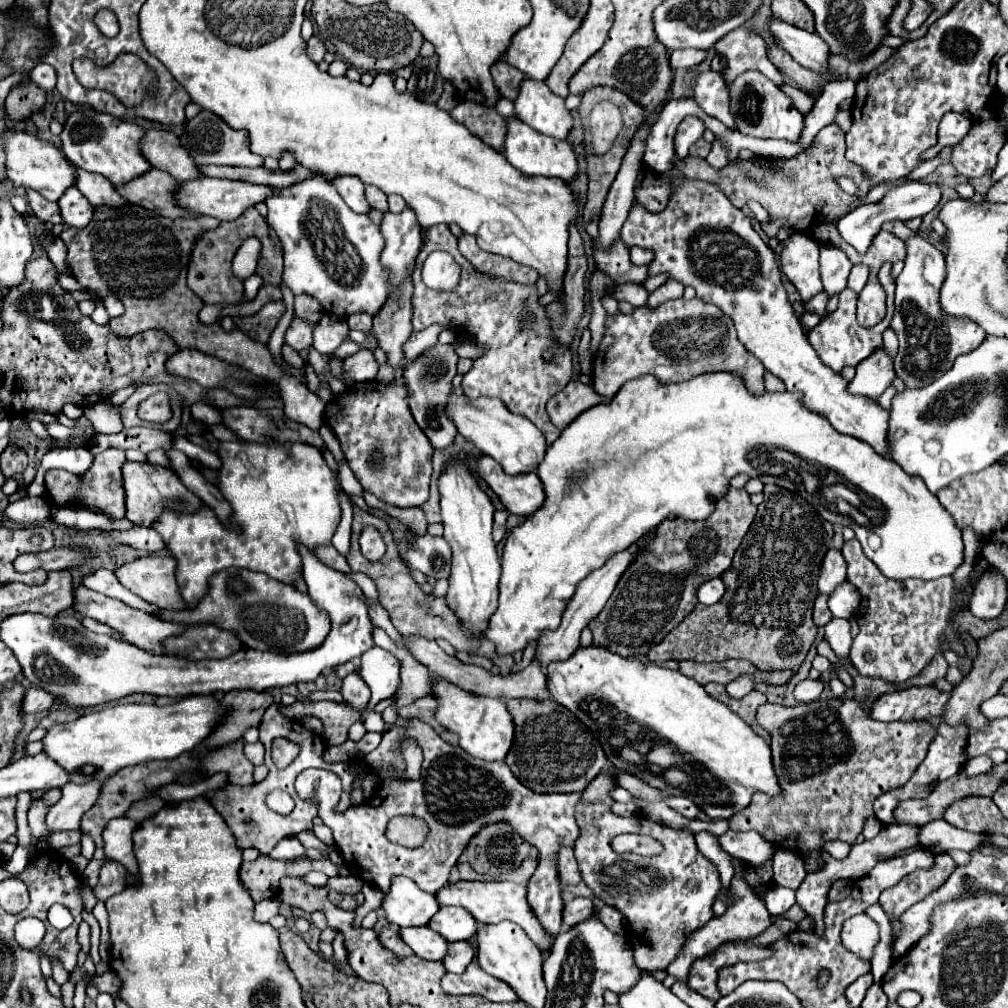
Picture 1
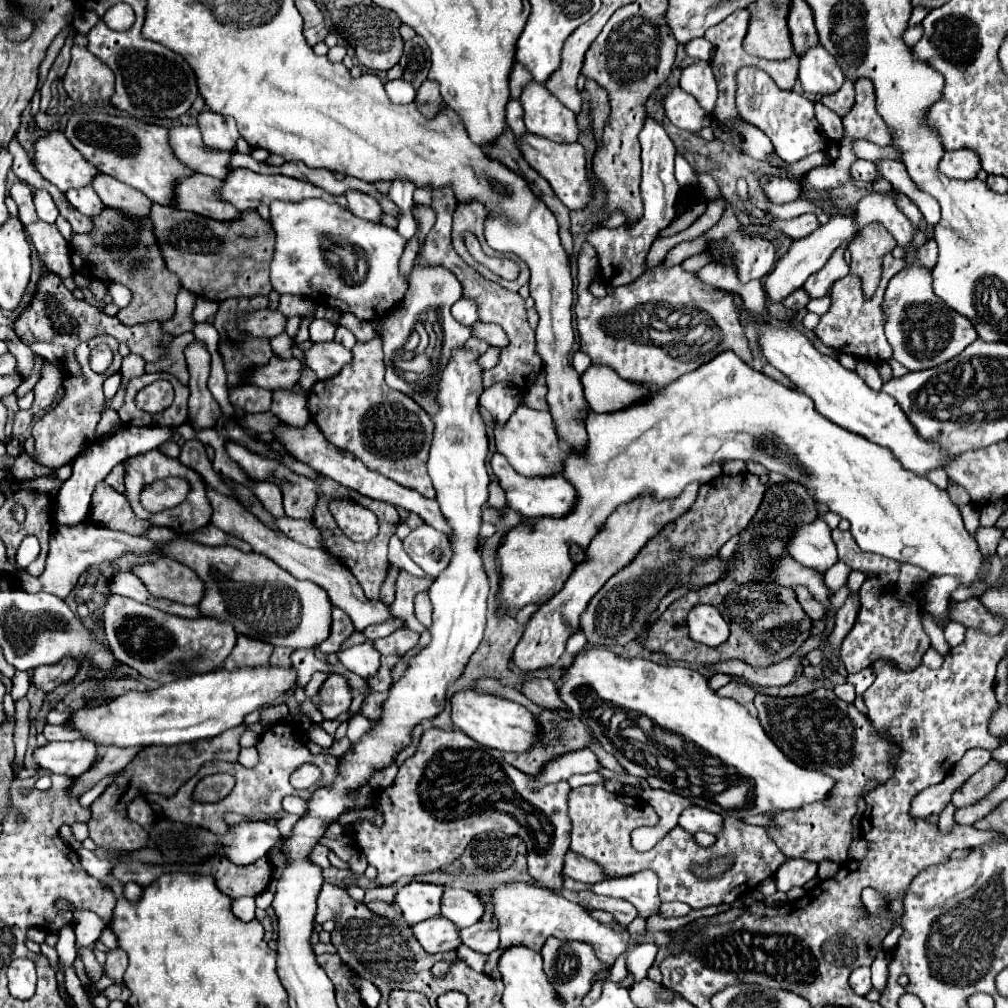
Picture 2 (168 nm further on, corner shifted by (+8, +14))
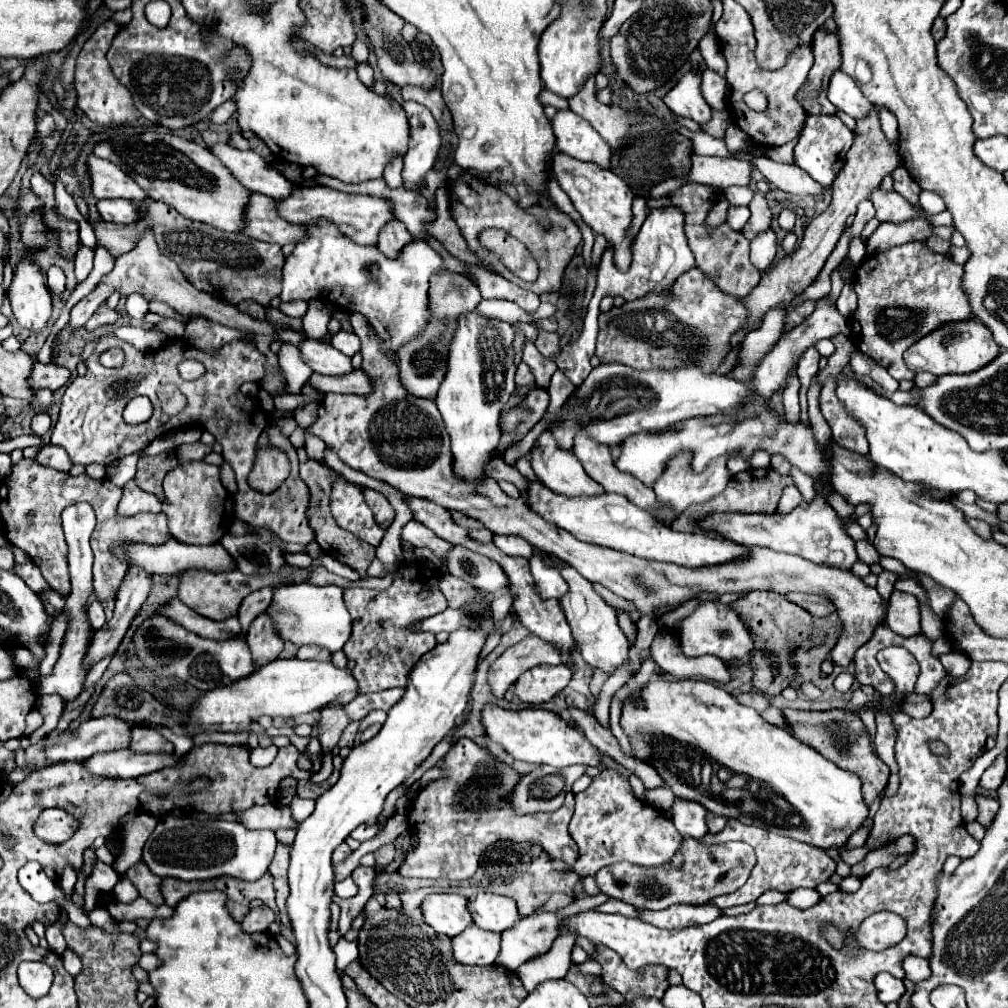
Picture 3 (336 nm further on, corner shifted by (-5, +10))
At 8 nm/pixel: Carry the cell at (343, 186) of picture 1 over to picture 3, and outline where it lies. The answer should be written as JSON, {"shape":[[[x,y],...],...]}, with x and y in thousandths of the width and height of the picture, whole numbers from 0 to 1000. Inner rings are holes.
{"shape":[[[387,219],[387,221],[383,223],[383,227],[379,227],[379,231],[377,231],[375,247],[377,247],[383,255],[391,257],[391,255],[395,255],[395,251],[397,251],[403,243],[407,243],[407,239],[409,239],[409,235],[407,235],[405,227],[401,225],[401,221],[399,221],[399,219]]]}

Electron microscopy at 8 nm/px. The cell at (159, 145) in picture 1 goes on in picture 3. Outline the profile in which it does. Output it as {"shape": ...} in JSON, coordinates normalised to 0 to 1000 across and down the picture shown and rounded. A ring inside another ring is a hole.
{"shape":[[[222,142],[212,144],[210,150],[234,174],[234,178],[252,191],[262,191],[278,199],[296,186],[252,150],[238,150]]]}

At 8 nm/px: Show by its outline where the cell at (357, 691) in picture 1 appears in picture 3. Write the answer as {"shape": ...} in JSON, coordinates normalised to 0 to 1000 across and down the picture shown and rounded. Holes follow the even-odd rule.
{"shape":[[[329,699],[329,701],[317,705],[317,715],[315,715],[315,735],[319,741],[317,751],[321,751],[323,747],[327,747],[333,741],[339,725],[345,717],[347,717],[347,713],[343,711],[341,701],[337,701],[337,699]]]}

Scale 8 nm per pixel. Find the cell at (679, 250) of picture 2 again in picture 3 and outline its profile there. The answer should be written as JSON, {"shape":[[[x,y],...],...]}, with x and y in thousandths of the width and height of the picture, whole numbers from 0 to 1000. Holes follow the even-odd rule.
{"shape":[[[724,205],[724,209],[722,209],[722,223],[726,225],[726,227],[730,227],[730,229],[734,229],[738,223],[740,223],[740,219],[744,217],[744,207],[742,205]]]}

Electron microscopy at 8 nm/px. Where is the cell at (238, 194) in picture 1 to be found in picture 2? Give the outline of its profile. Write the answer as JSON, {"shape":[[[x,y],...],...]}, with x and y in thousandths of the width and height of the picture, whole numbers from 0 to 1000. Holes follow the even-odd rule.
{"shape":[[[231,168],[227,170],[227,174],[221,178],[219,188],[215,189],[215,193],[219,195],[219,199],[227,199],[227,203],[233,203],[233,207],[243,209],[243,207],[255,207],[259,201],[267,203],[271,197],[281,197],[281,199],[299,199],[305,195],[318,195],[322,199],[328,201],[336,201],[338,205],[344,205],[342,195],[332,195],[326,193],[324,189],[305,182],[305,180],[297,180],[291,176],[283,176],[283,174],[259,174],[259,172],[251,172],[247,168]]]}

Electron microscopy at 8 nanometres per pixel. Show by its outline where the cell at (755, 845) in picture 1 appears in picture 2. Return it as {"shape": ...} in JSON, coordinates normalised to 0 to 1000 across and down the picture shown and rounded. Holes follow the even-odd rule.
{"shape":[[[688,799],[676,807],[674,818],[684,826],[701,824],[701,826],[713,828],[717,824],[717,811],[713,807],[707,807],[703,803],[695,803],[695,801]]]}

